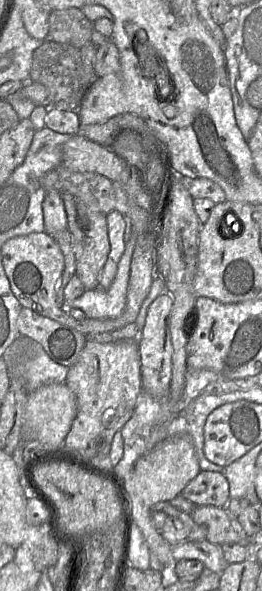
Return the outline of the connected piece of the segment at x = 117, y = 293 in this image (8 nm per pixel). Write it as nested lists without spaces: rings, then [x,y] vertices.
[[[136,235],[125,242],[125,251],[118,263],[117,274],[108,290],[98,286],[86,290],[79,298],[66,302],[66,307],[74,307],[85,312],[91,319],[108,319],[119,316],[127,301],[131,260],[136,244]]]

